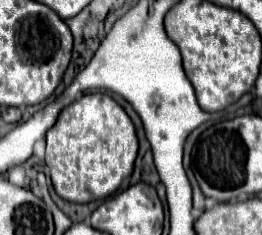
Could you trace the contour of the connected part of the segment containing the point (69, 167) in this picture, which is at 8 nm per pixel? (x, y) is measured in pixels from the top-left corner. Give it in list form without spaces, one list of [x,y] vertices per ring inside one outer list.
[[[86,94],[80,100],[66,106],[60,112],[54,128],[46,132],[44,162],[50,168],[50,178],[52,178],[52,186],[54,186],[56,194],[68,202],[86,204],[92,200],[108,198],[110,194],[114,194],[120,188],[122,180],[132,174],[136,152],[138,152],[136,130],[134,130],[132,120],[128,118],[128,114],[122,110],[122,106],[106,94]]]

